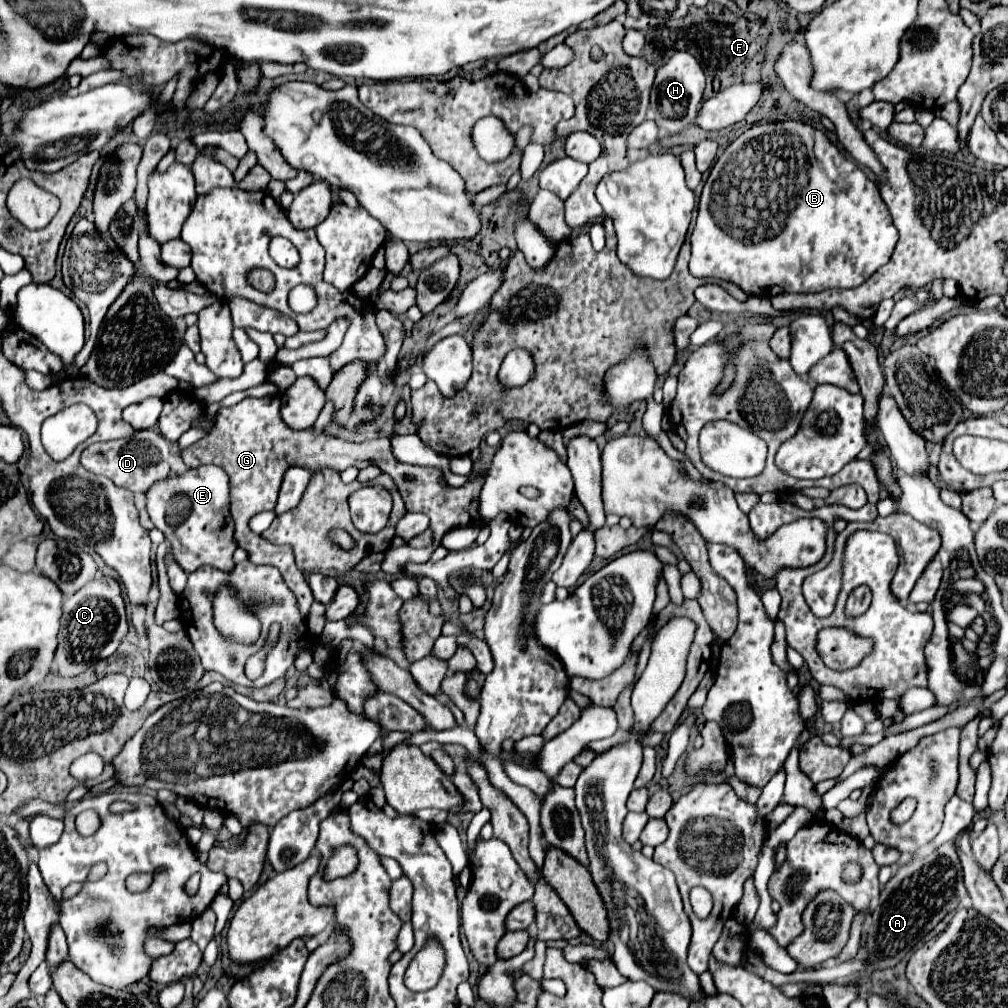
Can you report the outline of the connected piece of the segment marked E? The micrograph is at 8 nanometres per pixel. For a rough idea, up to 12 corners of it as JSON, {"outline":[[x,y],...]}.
{"outline":[[205,465],[149,487],[151,521],[193,573],[233,569],[229,477]]}

